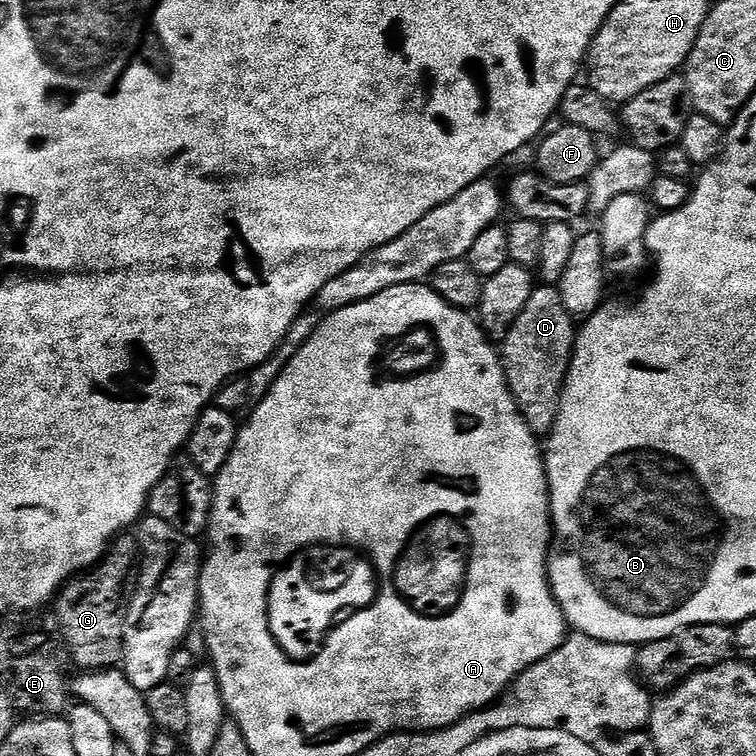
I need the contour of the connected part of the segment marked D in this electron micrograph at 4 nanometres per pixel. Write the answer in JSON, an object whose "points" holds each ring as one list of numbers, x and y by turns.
{"points":[[540,286,533,291,530,302,502,342,500,353,508,386,525,420,538,436,549,435,557,418,564,380,578,335,574,324,574,318,565,310,559,289]]}

